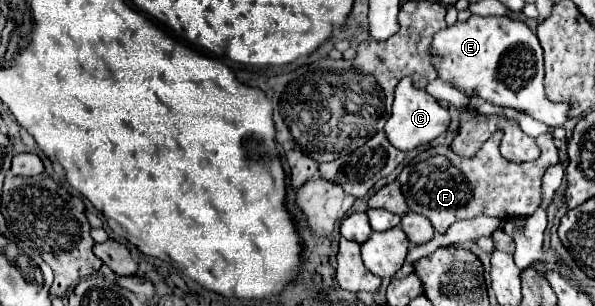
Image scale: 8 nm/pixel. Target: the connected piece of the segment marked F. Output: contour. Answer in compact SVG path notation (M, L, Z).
M495 131L475 157L459 157L447 145L431 147L419 153L409 165L403 167L397 181L411 211L427 217L437 233L460 219L487 216L500 219L529 217L541 203L541 177L547 167L559 163L557 147L551 135L537 139L541 157L531 163L511 163L501 157L499 143L503 131Z

